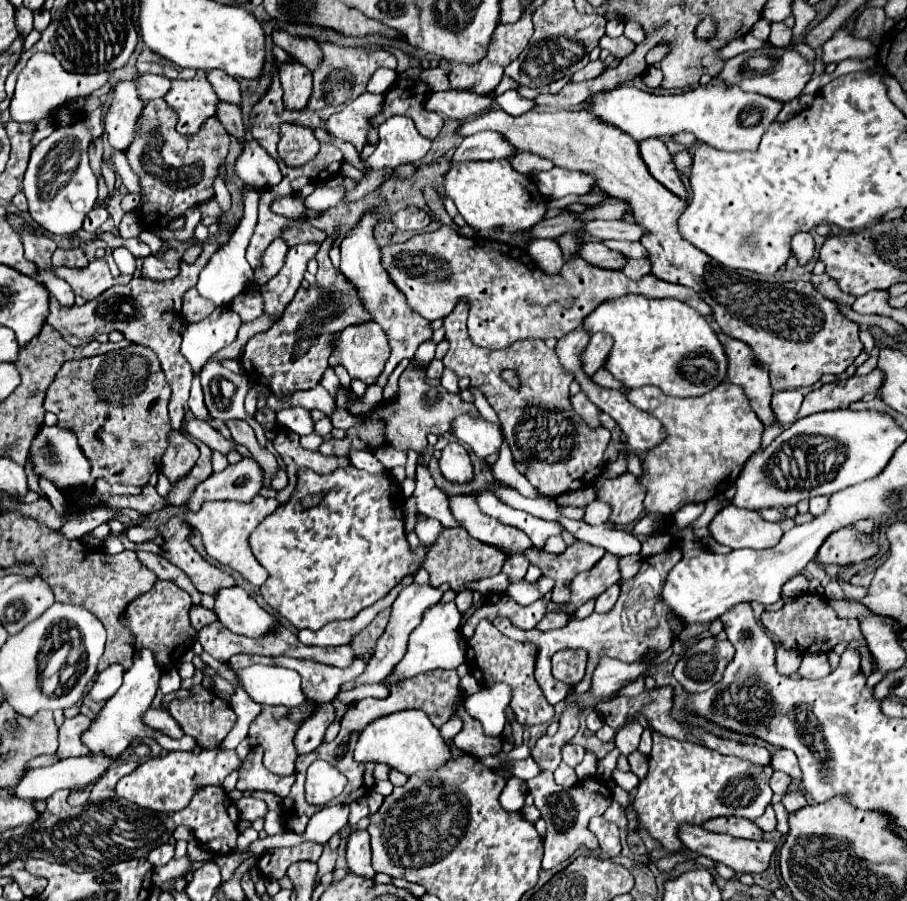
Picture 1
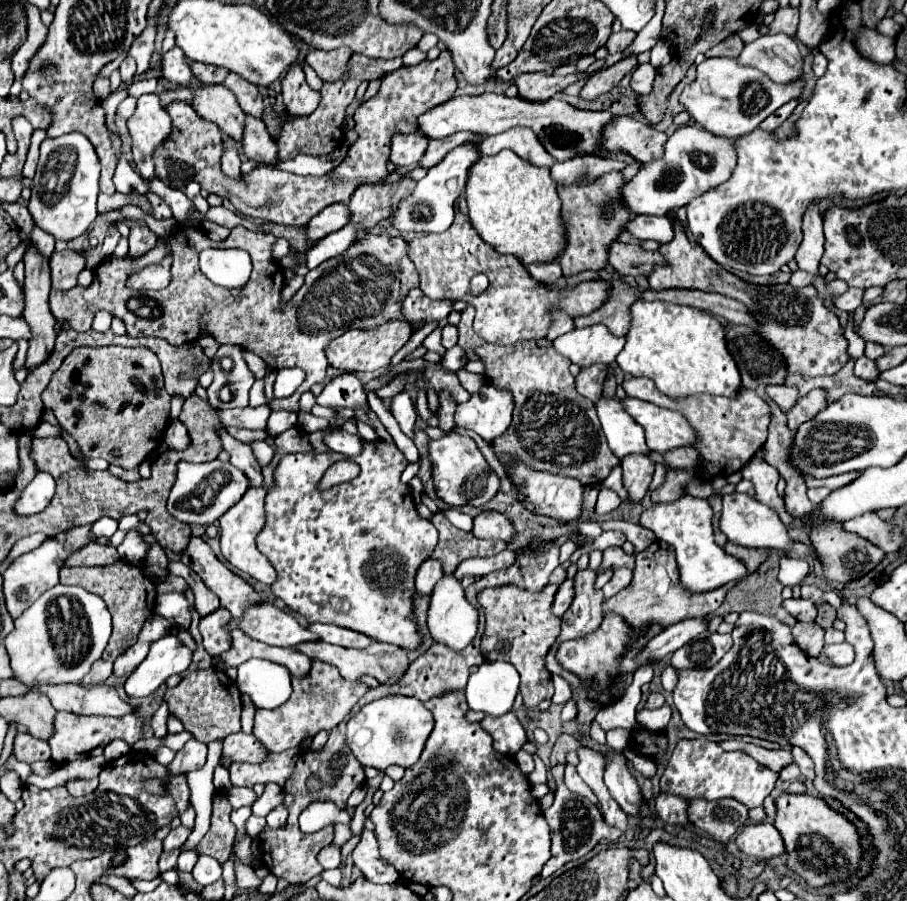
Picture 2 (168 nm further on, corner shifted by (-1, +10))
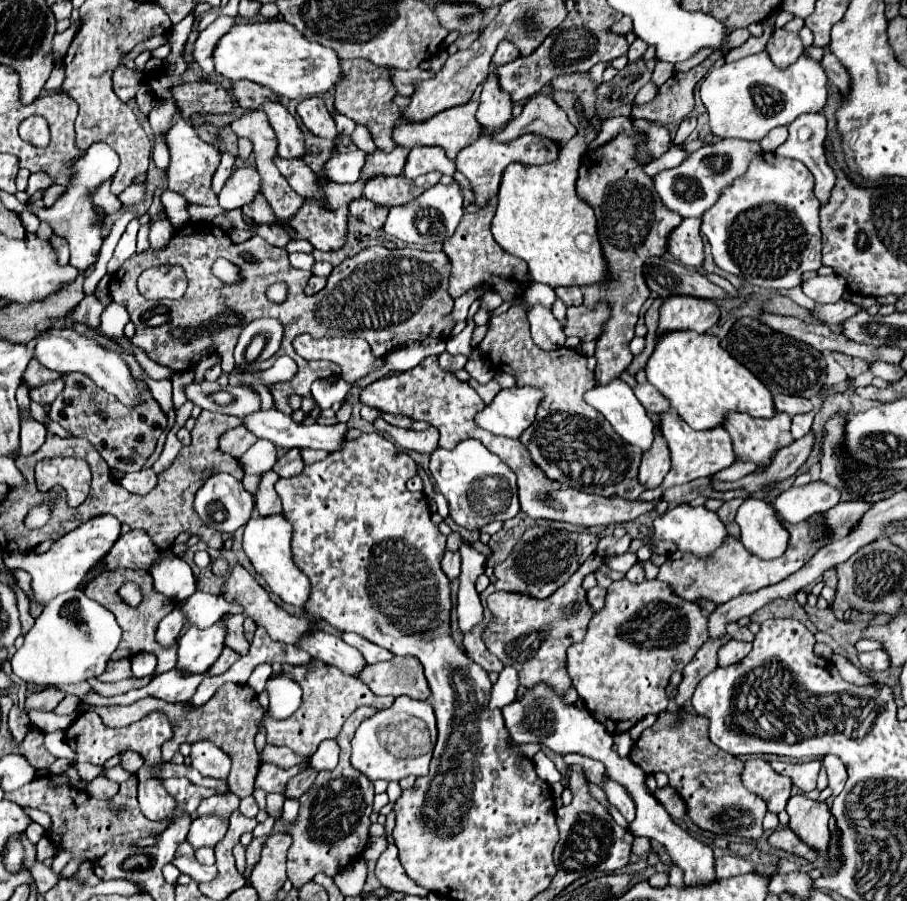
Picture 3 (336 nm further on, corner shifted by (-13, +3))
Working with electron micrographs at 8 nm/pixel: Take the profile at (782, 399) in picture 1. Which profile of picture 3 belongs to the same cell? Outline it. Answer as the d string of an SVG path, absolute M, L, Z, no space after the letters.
M777 395L775 397L775 407L777 407L777 411L789 413L791 417L799 415L799 413L813 411L813 403L805 397L797 397L797 395Z

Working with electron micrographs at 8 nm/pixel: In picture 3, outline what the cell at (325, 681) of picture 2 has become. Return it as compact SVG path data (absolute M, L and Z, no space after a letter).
M313 661L313 665L309 665L309 667L285 665L283 669L285 669L285 673L293 675L293 679L301 685L303 705L289 719L275 721L271 717L263 717L261 723L267 729L267 743L285 745L301 757L311 757L323 739L335 739L339 735L343 723L347 721L347 717L357 707L371 705L377 709L387 709L393 705L393 697L379 697L379 695L371 693L363 681L349 677L349 675L337 671L337 667L329 667L327 663L321 663L321 661Z

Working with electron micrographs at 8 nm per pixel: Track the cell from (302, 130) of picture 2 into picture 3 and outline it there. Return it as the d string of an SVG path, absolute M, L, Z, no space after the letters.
M419 67L409 69L409 71L401 71L401 69L391 69L391 81L393 87L397 91L397 95L411 95L413 93L413 83L419 79L429 79L433 77L433 71L423 71Z

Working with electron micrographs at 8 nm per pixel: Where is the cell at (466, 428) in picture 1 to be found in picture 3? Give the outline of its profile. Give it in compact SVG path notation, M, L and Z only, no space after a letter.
M535 387L501 389L495 399L475 415L475 423L503 437L519 437L535 419L535 411L543 393Z

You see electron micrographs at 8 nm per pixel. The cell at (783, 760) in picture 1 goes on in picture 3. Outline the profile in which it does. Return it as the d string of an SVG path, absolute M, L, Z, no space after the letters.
M827 755L823 757L823 767L827 771L827 777L829 777L829 789L833 791L833 795L839 795L845 781L847 781L847 773L845 773L845 765L841 763L839 757L835 755Z

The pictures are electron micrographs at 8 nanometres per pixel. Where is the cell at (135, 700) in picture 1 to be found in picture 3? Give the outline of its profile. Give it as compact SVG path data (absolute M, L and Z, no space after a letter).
M221 621L207 629L189 627L187 633L179 637L175 669L187 673L205 673L217 661L225 645L223 639L225 627Z

